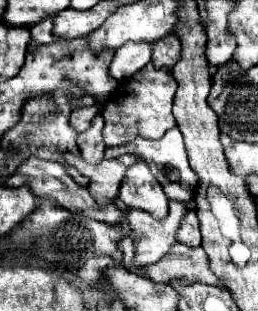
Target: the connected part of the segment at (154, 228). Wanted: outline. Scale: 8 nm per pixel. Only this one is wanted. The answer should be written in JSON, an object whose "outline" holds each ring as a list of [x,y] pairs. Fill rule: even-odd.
{"outline":[[[170,201],[166,219],[154,219],[138,209],[126,209],[126,229],[134,233],[134,261],[138,261],[138,265],[158,263],[172,249],[186,211],[186,205],[180,201]]]}

